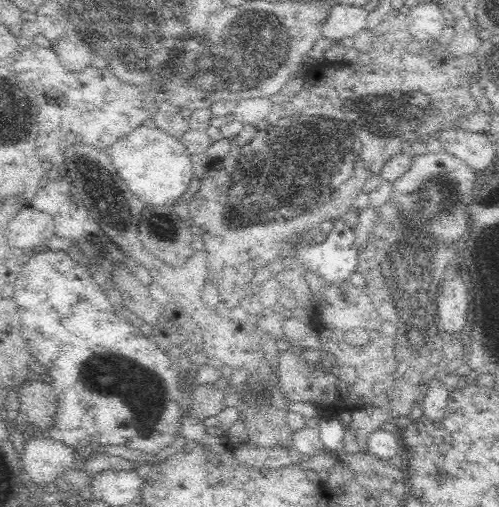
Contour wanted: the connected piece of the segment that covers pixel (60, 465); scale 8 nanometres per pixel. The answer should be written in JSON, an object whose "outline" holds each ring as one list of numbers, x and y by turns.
{"outline":[[40,436,28,439,20,457,31,481,42,487,62,477,75,463,74,456,75,448]]}

